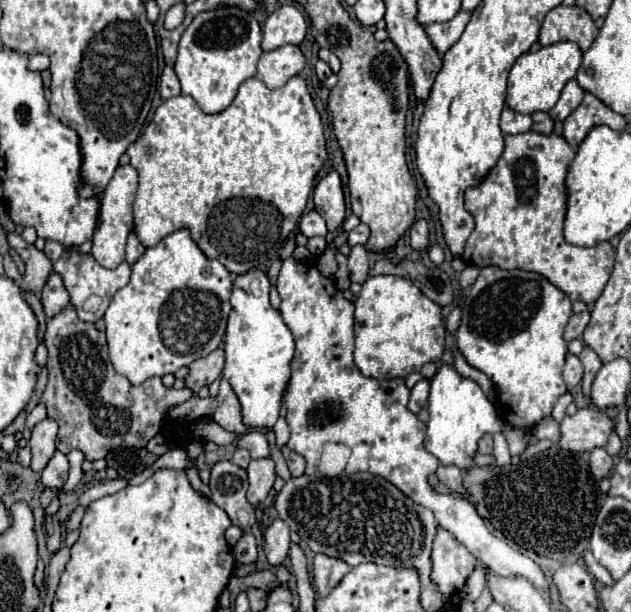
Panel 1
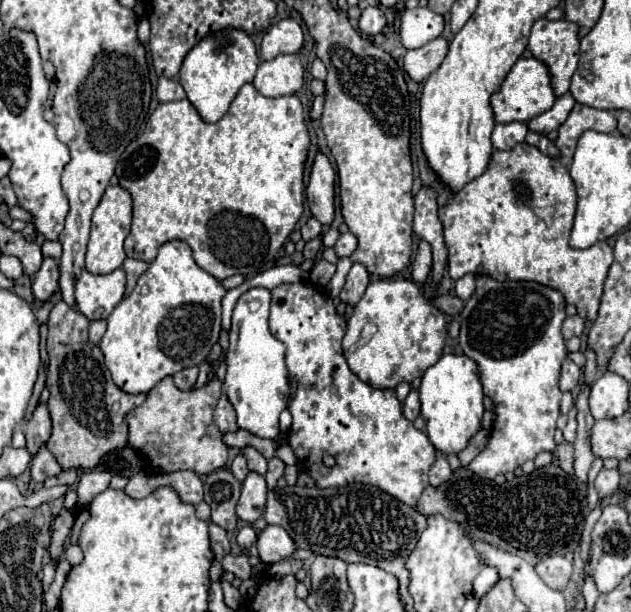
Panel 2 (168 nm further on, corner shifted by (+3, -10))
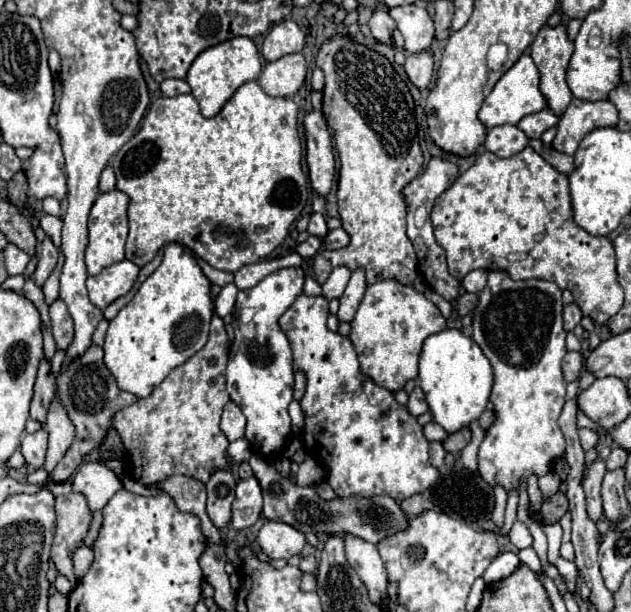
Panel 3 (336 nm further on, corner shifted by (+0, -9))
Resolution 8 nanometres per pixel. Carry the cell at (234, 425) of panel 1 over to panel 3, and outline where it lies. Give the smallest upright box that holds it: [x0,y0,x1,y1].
[221,403,245,441]

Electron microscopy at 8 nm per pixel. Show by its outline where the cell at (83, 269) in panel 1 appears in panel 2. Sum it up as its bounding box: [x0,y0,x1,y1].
[76,268,126,320]

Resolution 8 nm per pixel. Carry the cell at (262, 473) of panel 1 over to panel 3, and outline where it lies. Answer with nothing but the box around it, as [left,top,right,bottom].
[231,477,263,529]

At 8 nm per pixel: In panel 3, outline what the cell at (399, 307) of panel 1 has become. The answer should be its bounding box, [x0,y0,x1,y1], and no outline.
[349,279,447,391]

